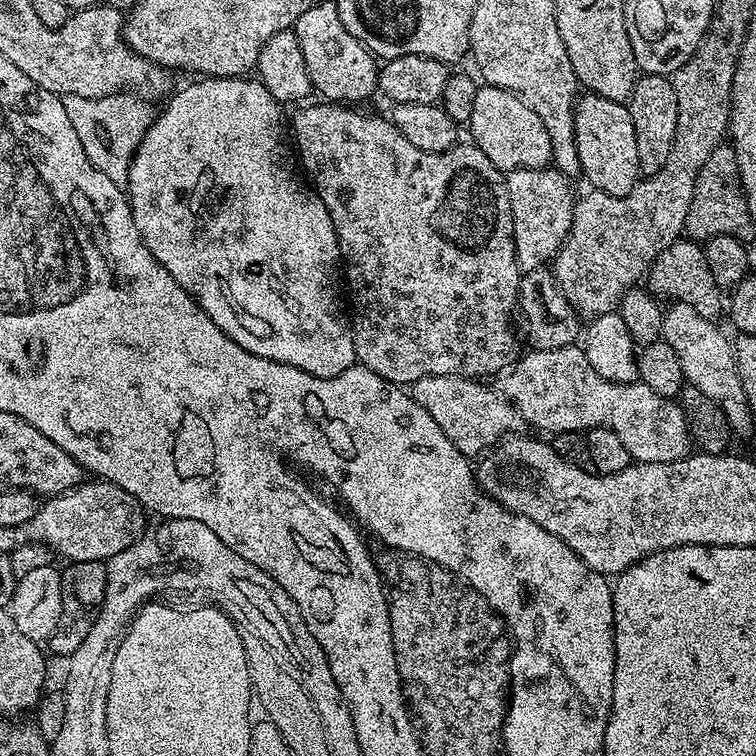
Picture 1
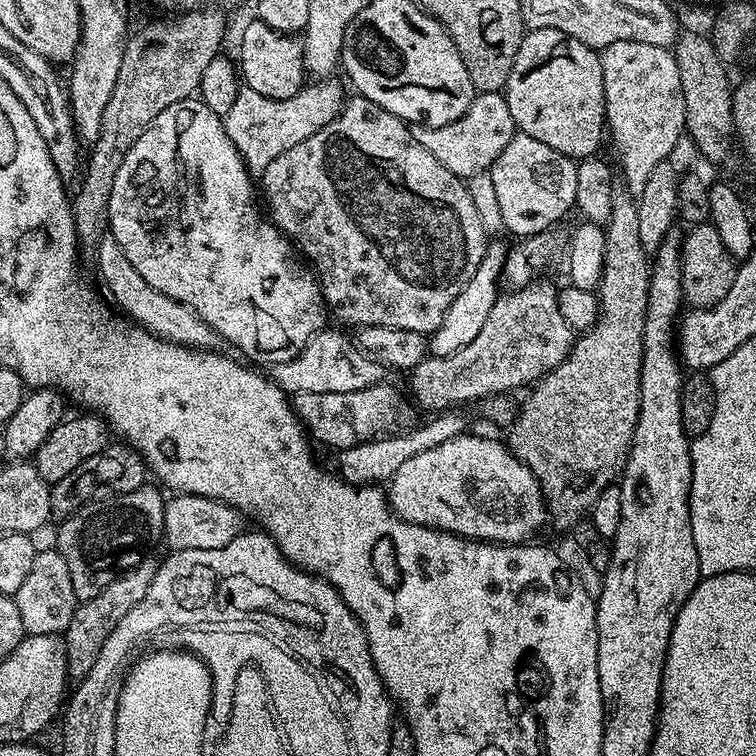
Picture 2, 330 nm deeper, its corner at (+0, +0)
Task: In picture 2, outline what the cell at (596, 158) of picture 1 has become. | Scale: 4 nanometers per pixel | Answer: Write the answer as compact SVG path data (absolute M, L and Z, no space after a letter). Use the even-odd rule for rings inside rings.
M533 28L525 35L522 46L518 46L518 58L510 66L510 78L502 89L506 106L510 106L510 118L514 118L517 129L538 142L546 142L550 150L569 156L573 162L585 160L587 156L601 151L600 143L606 140L606 121L604 118L604 79L600 52L595 48L578 42L562 30Z

